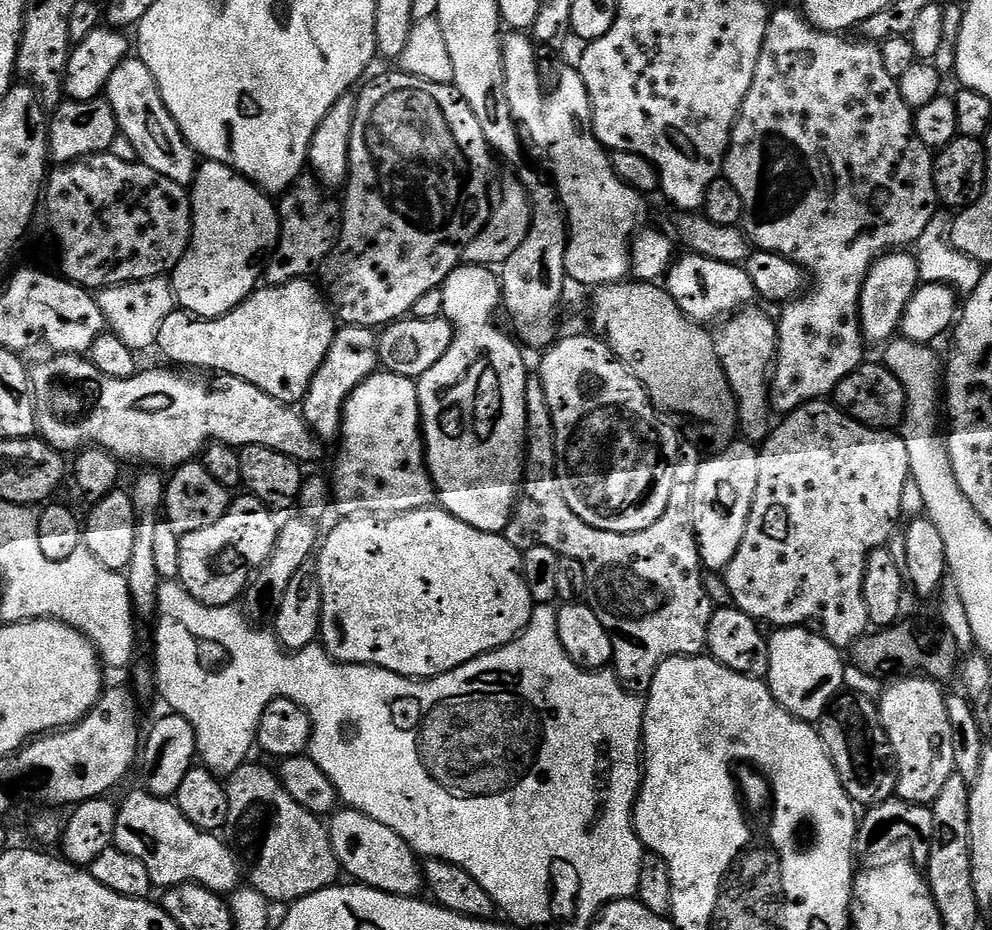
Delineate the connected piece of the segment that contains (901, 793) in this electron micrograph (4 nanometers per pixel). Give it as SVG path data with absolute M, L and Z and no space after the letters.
M912 674L883 689L878 700L882 726L896 755L896 796L907 804L931 806L946 778L954 775L954 738L946 710L946 692L937 681Z

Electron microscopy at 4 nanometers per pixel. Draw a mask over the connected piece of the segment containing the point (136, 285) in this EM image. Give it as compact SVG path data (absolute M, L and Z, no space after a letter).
M155 276L149 280L135 280L113 288L101 288L95 293L95 298L104 315L105 325L115 336L122 338L126 346L134 350L155 349L158 330L162 330L162 322L166 322L166 318L170 318L170 314L178 308L171 283L164 276Z

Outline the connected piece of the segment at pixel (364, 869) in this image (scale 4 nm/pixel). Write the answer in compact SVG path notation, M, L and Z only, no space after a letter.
M347 806L331 813L326 827L341 869L347 875L349 872L352 875L349 877L355 883L395 896L416 898L421 895L425 887L421 861L412 847L393 828L382 826L382 822L362 814L357 808Z

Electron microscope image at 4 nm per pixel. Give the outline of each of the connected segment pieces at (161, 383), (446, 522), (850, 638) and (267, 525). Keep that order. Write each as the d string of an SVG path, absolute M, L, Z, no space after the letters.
M56 354L51 358L53 360L42 361L36 369L33 367L30 375L32 377L32 393L36 399L36 427L39 435L45 444L51 444L53 448L61 453L69 454L68 452L72 452L71 454L76 454L85 448L104 448L121 462L141 460L144 463L141 465L151 466L156 470L165 470L164 468L175 470L182 464L195 461L203 453L204 449L213 442L229 444L230 447L237 450L246 446L270 446L270 450L278 450L304 466L312 464L315 460L320 460L324 456L325 445L312 433L303 415L295 407L283 404L281 400L270 398L270 394L258 390L258 386L254 386L237 376L231 377L227 381L228 385L225 388L207 388L206 385L199 384L196 380L187 380L186 377L175 376L172 372L144 372L144 370L140 370L130 378L110 378L106 374L102 374L102 370L98 370L98 366L94 366L91 359L85 358L80 354Z
M433 506L430 508L423 508L422 510L410 510L409 512L403 512L397 516L390 516L387 518L381 518L376 514L352 514L349 520L344 520L328 537L323 537L322 543L318 548L318 560L320 556L320 572L318 571L318 579L320 582L320 593L322 594L322 610L320 611L320 634L318 637L319 643L324 649L330 653L335 660L340 661L342 664L368 664L372 668L385 668L390 670L394 674L399 676L407 676L414 680L430 680L433 676L441 676L446 674L450 670L454 670L458 666L462 666L466 662L470 662L474 658L479 656L485 656L488 652L492 652L495 648L501 648L506 646L512 640L517 639L520 633L527 628L530 618L532 617L532 609L534 607L532 599L530 598L530 590L526 590L526 578L524 577L524 557L521 549L516 548L511 544L503 534L497 534L495 532L483 532L478 530L474 526L470 526L466 522L462 522L458 518L454 518L454 514L450 514L439 506Z
M827 399L812 400L801 404L793 412L787 413L780 425L769 431L767 440L759 449L760 465L758 466L758 490L750 510L750 518L746 522L746 534L742 534L742 542L738 546L738 554L724 569L722 579L732 595L731 603L746 614L750 614L765 625L776 624L777 629L795 628L807 625L807 620L820 620L819 627L823 635L835 648L844 650L856 643L861 636L869 631L868 615L866 614L866 598L863 597L862 582L866 574L866 562L873 548L883 548L888 539L896 532L896 523L900 520L900 511L904 508L904 491L910 488L910 454L906 454L906 442L895 431L867 428L854 418L850 418L835 403Z
M243 494L231 501L228 512L214 526L206 526L206 530L194 530L180 537L180 553L182 554L182 570L179 583L195 600L211 608L226 608L235 605L236 599L245 595L246 589L252 582L253 576L270 558L280 533L281 521L275 520L273 509L257 500L251 494Z

